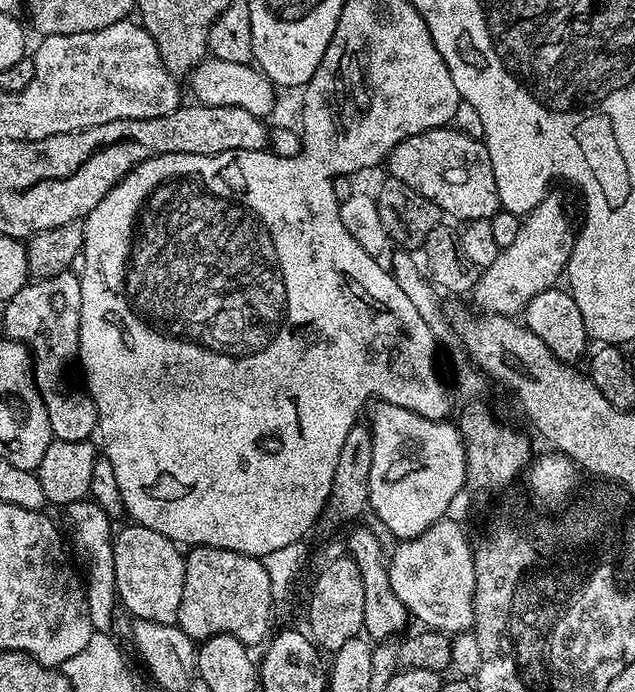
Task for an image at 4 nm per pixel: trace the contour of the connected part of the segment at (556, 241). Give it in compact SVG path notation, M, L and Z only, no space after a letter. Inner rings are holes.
M555 194L543 197L534 210L523 217L518 235L511 246L500 249L490 266L479 273L470 299L477 304L481 313L490 316L519 317L524 308L542 290L557 287L556 280L565 275L572 258L574 224L564 213L564 204Z

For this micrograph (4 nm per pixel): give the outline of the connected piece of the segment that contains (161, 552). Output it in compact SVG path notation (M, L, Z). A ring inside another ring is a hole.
M132 522L129 528L115 533L112 542L114 578L119 603L136 620L176 624L178 606L182 606L185 553L176 541L166 538L158 530Z

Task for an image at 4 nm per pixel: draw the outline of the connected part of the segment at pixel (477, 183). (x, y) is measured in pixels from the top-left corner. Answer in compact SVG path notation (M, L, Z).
M456 126L435 128L423 132L420 136L408 136L402 143L396 144L386 161L387 175L393 180L400 180L410 190L418 190L426 198L430 198L441 213L457 216L461 222L488 222L501 211L498 198L498 186L494 182L494 166L490 166L490 154L483 139L467 136L459 132Z

